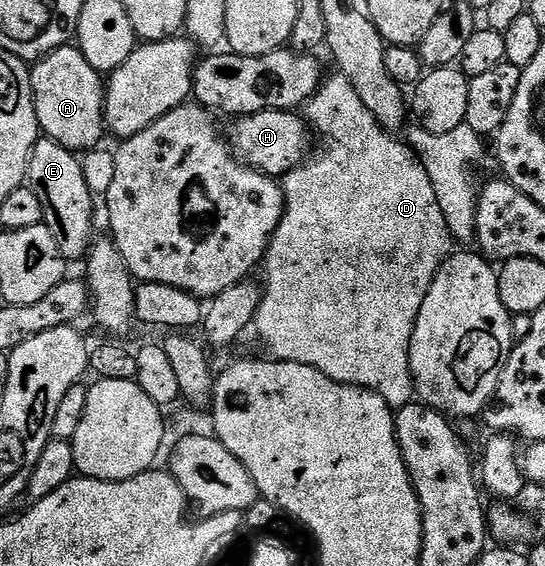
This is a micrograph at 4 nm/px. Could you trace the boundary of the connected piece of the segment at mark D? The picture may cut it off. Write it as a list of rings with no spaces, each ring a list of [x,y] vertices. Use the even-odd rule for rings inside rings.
[[[340,71],[334,72],[334,77],[326,76],[317,89],[317,94],[309,98],[303,109],[304,116],[311,126],[312,132],[321,136],[321,150],[314,152],[301,166],[286,173],[283,178],[285,190],[285,214],[279,227],[269,241],[269,249],[265,252],[263,270],[263,292],[257,312],[255,330],[265,339],[265,345],[270,349],[272,356],[278,361],[303,363],[307,367],[315,367],[323,371],[331,379],[341,385],[358,385],[364,389],[375,391],[383,395],[390,409],[396,411],[404,405],[412,405],[415,401],[413,375],[411,373],[411,335],[415,331],[415,319],[419,319],[419,311],[423,307],[423,299],[427,299],[427,291],[431,291],[431,283],[443,267],[449,254],[454,252],[455,240],[448,230],[447,222],[443,217],[439,199],[435,195],[435,188],[431,185],[431,178],[424,170],[423,163],[400,136],[394,135],[385,129],[371,115],[371,111],[359,99],[359,91],[351,87],[351,83]]]

